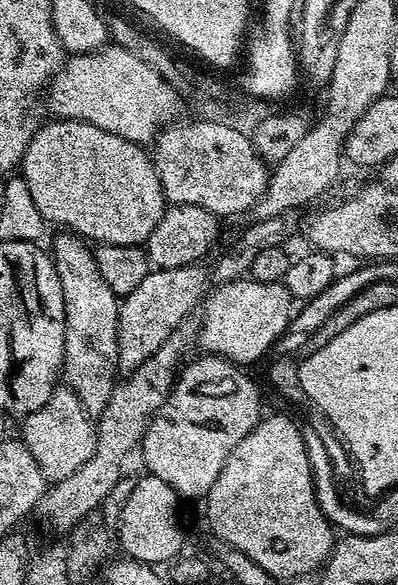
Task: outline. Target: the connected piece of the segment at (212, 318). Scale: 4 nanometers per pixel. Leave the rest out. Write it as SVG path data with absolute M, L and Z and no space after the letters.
M242 279L216 286L199 309L199 342L205 348L202 350L224 357L238 367L249 367L284 335L289 325L289 304L289 292L280 281L259 283Z

